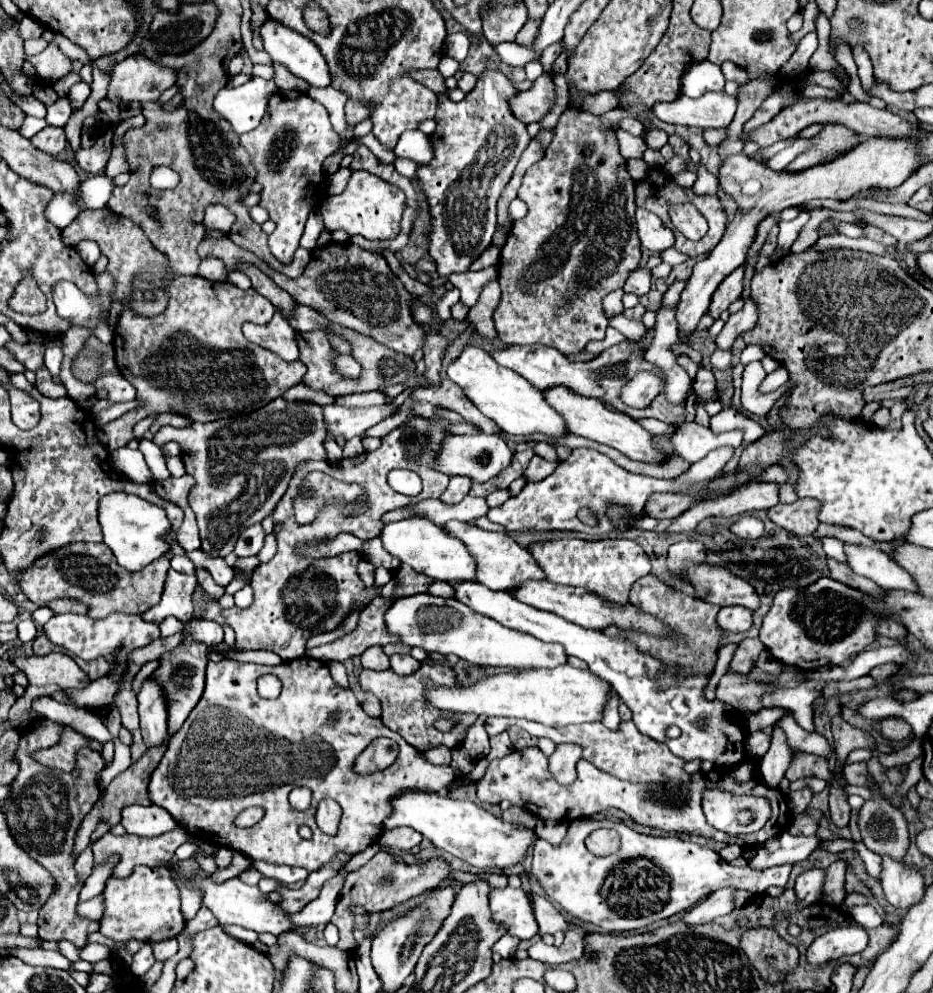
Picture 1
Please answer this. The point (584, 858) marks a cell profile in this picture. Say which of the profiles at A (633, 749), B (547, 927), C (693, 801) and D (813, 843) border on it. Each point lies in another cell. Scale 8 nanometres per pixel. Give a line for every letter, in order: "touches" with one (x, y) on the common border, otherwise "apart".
A: apart
B: touches (556, 905)
C: touches (576, 818)
D: touches (769, 867)

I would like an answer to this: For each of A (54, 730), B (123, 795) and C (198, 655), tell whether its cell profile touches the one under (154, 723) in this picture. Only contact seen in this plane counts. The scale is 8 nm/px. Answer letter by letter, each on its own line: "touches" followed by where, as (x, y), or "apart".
A: apart
B: touches (156, 745)
C: touches (166, 699)

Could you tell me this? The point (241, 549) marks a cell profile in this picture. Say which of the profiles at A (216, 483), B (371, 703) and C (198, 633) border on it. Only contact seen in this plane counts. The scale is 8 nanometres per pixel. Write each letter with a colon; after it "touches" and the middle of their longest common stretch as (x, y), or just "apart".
A: touches (241, 533)
B: apart
C: apart

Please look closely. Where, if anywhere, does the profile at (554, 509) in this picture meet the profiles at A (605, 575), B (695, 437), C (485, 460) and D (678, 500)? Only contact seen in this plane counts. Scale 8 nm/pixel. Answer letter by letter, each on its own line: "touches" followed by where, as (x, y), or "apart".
A: touches (606, 537)
B: touches (714, 449)
C: apart
D: touches (655, 493)

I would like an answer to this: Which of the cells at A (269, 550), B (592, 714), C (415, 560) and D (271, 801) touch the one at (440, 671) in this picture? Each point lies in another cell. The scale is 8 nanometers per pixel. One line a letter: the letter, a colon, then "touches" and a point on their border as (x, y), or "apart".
A: apart
B: touches (431, 689)
C: apart
D: touches (399, 734)

